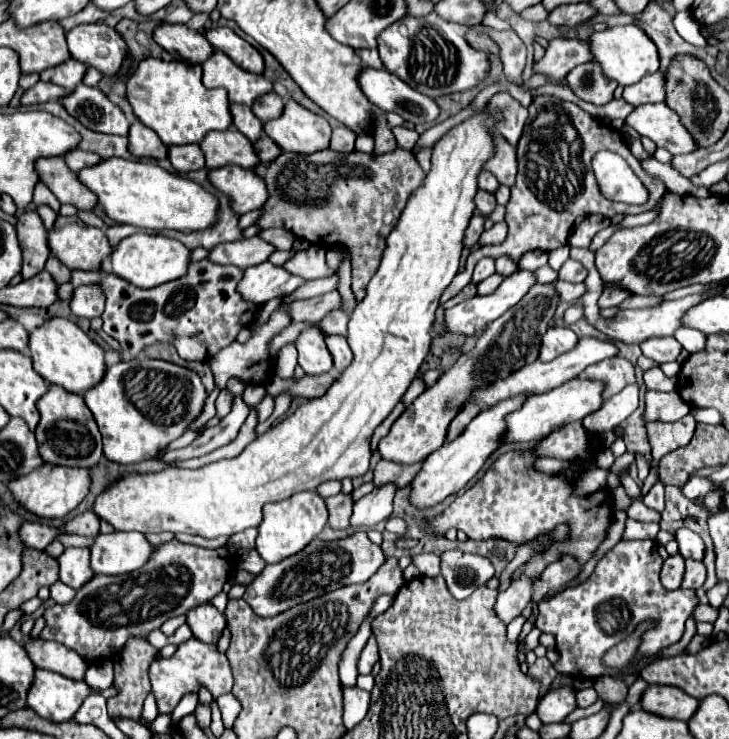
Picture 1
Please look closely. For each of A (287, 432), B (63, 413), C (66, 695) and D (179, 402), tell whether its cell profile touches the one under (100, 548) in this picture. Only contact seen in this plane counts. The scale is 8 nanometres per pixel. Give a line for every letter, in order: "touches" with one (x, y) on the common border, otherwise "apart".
A: touches (129, 530)
B: apart
C: apart
D: apart

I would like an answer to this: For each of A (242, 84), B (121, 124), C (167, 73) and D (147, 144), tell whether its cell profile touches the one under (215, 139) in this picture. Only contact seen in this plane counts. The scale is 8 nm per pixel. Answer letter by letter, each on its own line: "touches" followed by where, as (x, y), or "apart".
A: apart
B: apart
C: touches (214, 130)
D: apart

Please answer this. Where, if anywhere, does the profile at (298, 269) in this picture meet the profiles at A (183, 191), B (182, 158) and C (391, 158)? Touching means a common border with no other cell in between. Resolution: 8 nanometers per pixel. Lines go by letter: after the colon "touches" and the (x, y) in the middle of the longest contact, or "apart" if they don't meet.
A: apart
B: apart
C: touches (319, 246)

